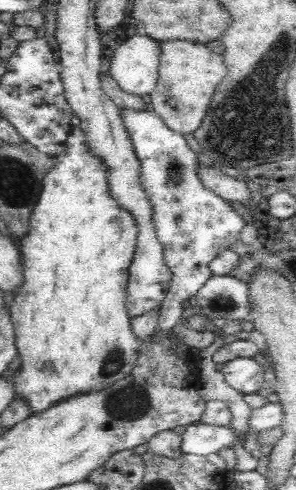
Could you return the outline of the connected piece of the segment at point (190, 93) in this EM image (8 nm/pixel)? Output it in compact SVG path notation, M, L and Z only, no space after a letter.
M160 39L155 44L158 56L157 87L150 98L153 111L164 124L178 134L194 132L202 122L215 88L226 74L222 58L206 44L195 43L188 39Z

